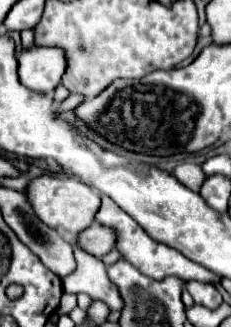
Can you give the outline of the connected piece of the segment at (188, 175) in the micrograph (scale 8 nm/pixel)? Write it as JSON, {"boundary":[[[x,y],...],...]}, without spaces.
{"boundary":[[[190,163],[178,165],[178,167],[174,169],[174,177],[176,177],[182,185],[186,185],[190,191],[194,191],[194,193],[200,191],[200,187],[202,187],[202,183],[204,183],[204,179],[206,179],[206,175],[204,175],[204,171],[200,169],[200,165],[190,165]]]}

